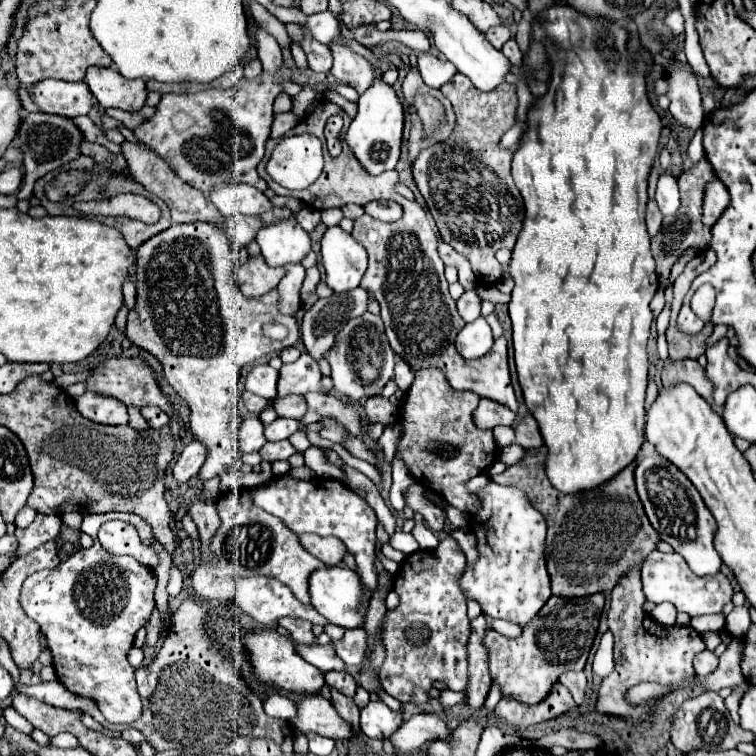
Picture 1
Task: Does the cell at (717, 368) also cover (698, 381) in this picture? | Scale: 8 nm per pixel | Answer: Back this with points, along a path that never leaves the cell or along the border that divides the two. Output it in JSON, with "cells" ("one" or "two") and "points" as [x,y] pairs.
{"cells":"two","points":[[705,368],[705,376],[708,378],[708,381],[710,381],[713,387],[711,404]]}

